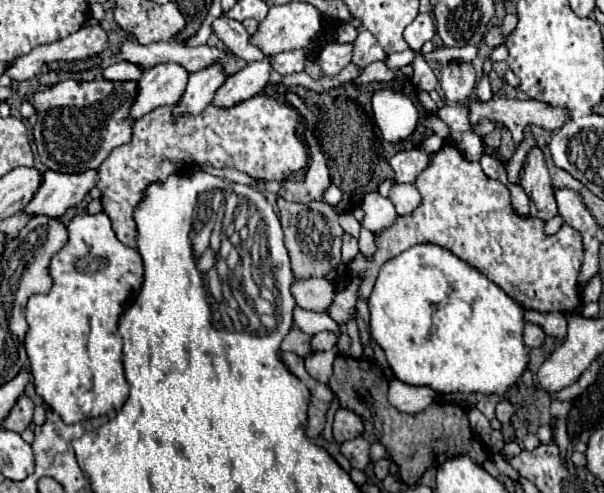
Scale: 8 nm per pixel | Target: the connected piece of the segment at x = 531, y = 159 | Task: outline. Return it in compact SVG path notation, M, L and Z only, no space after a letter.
M536 145L530 149L522 163L522 175L520 175L520 185L530 197L530 215L538 219L552 219L558 209L554 201L554 191L546 167L546 159L542 149Z

